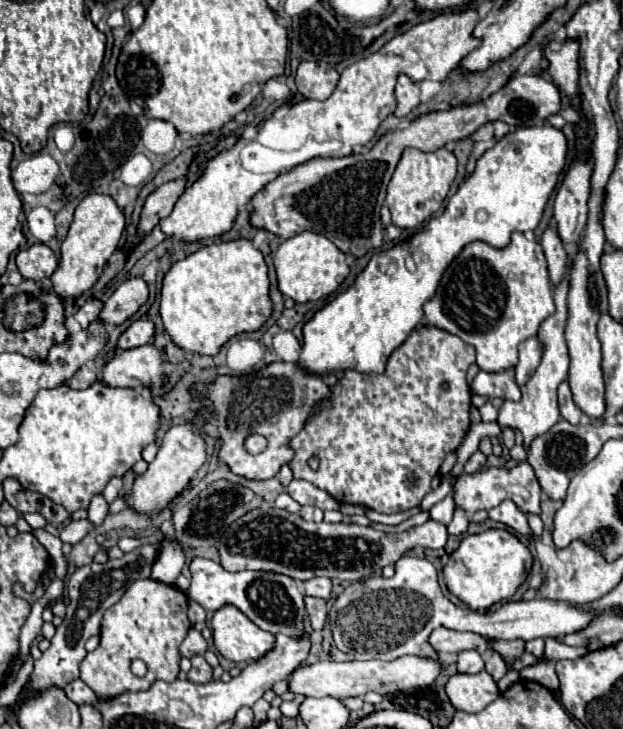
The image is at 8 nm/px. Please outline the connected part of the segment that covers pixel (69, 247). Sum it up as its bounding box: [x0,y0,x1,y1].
[46,193,126,299]

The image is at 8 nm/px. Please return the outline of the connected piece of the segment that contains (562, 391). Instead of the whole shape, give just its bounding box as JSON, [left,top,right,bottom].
[558,381,582,425]

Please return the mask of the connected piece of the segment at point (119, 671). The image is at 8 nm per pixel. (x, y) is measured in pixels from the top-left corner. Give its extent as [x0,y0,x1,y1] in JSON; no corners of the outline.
[80,579,190,697]

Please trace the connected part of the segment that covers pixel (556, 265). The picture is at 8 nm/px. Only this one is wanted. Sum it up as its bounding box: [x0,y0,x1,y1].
[540,225,568,285]

